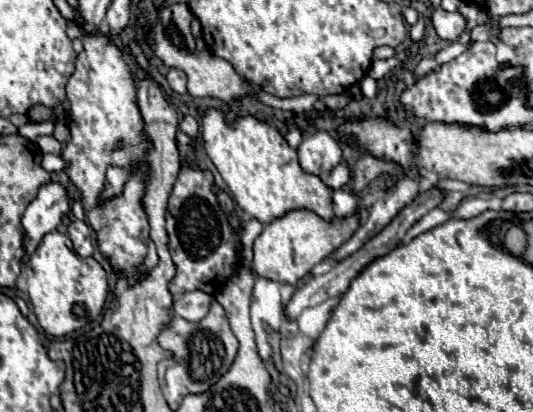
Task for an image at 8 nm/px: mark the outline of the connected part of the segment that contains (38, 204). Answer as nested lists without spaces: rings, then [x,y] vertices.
[[[48,182],[40,186],[38,196],[30,202],[30,206],[24,212],[22,226],[26,232],[24,248],[26,254],[30,254],[36,244],[40,244],[42,236],[56,230],[62,216],[70,210],[66,188],[60,182]]]

